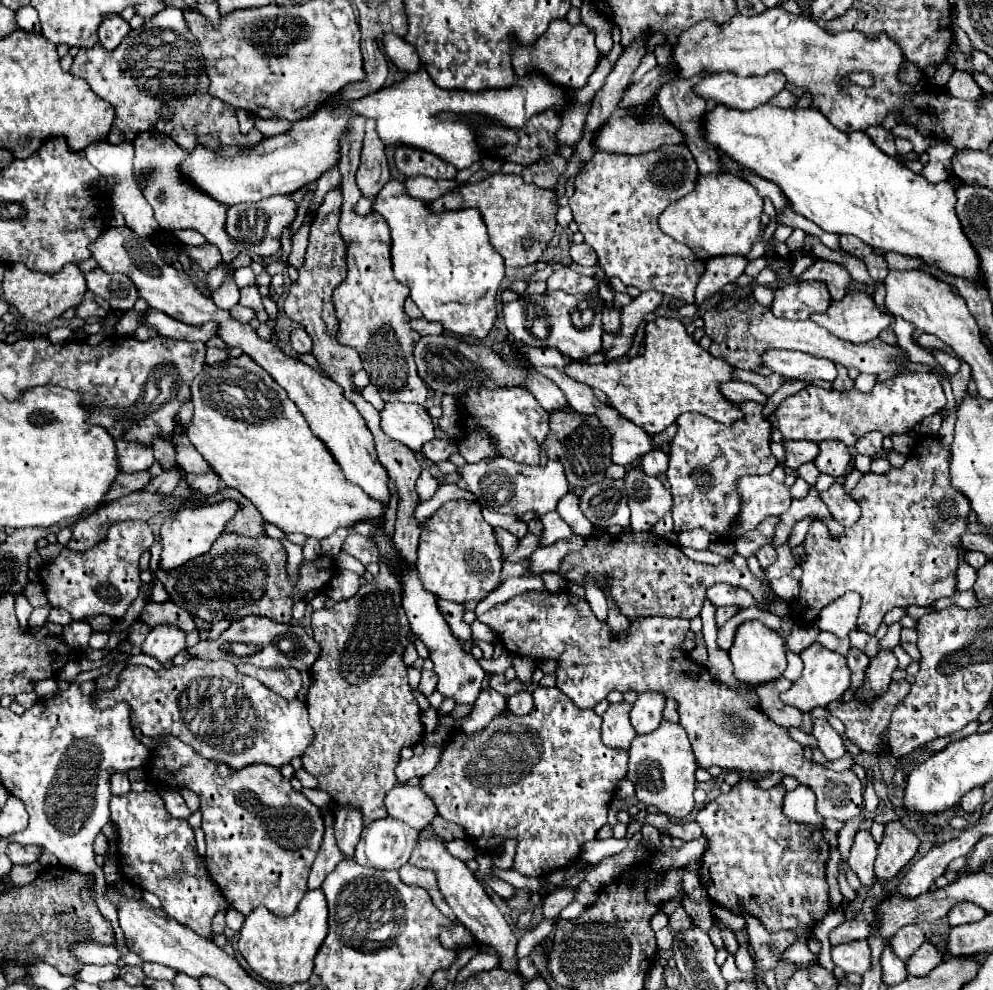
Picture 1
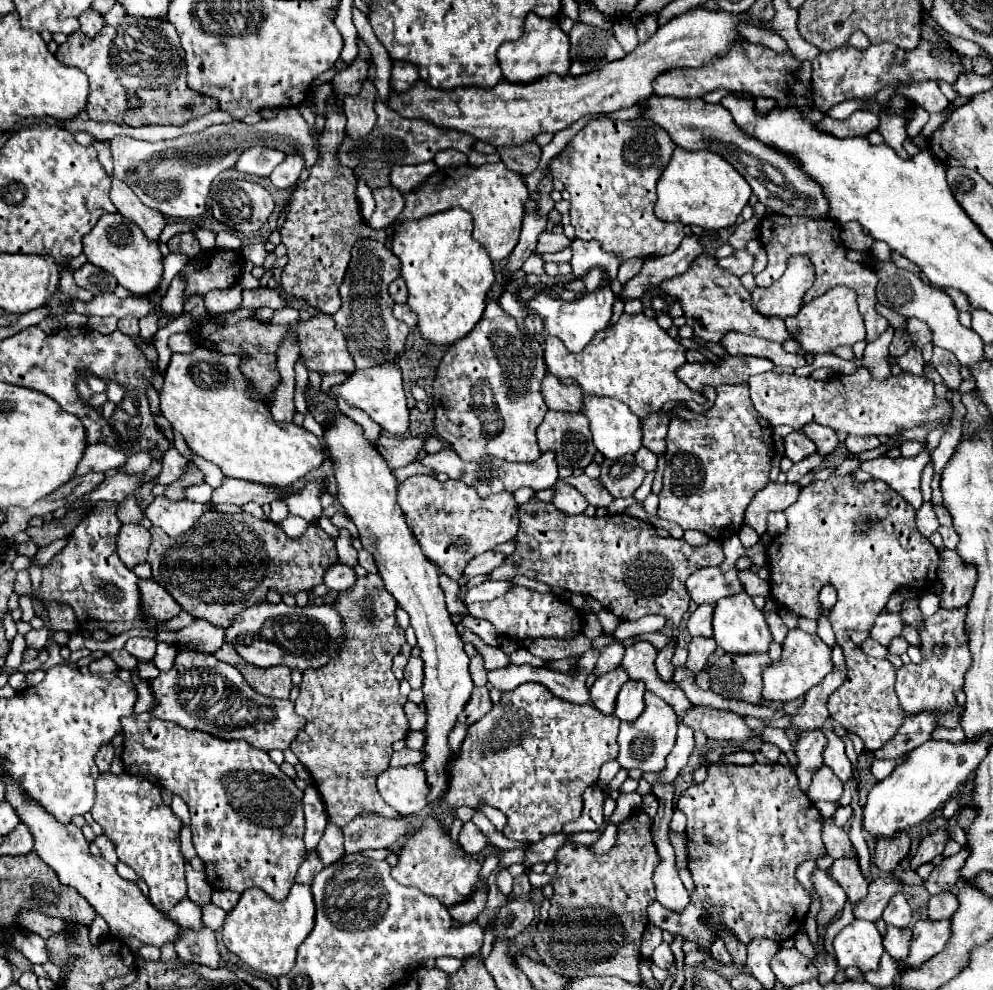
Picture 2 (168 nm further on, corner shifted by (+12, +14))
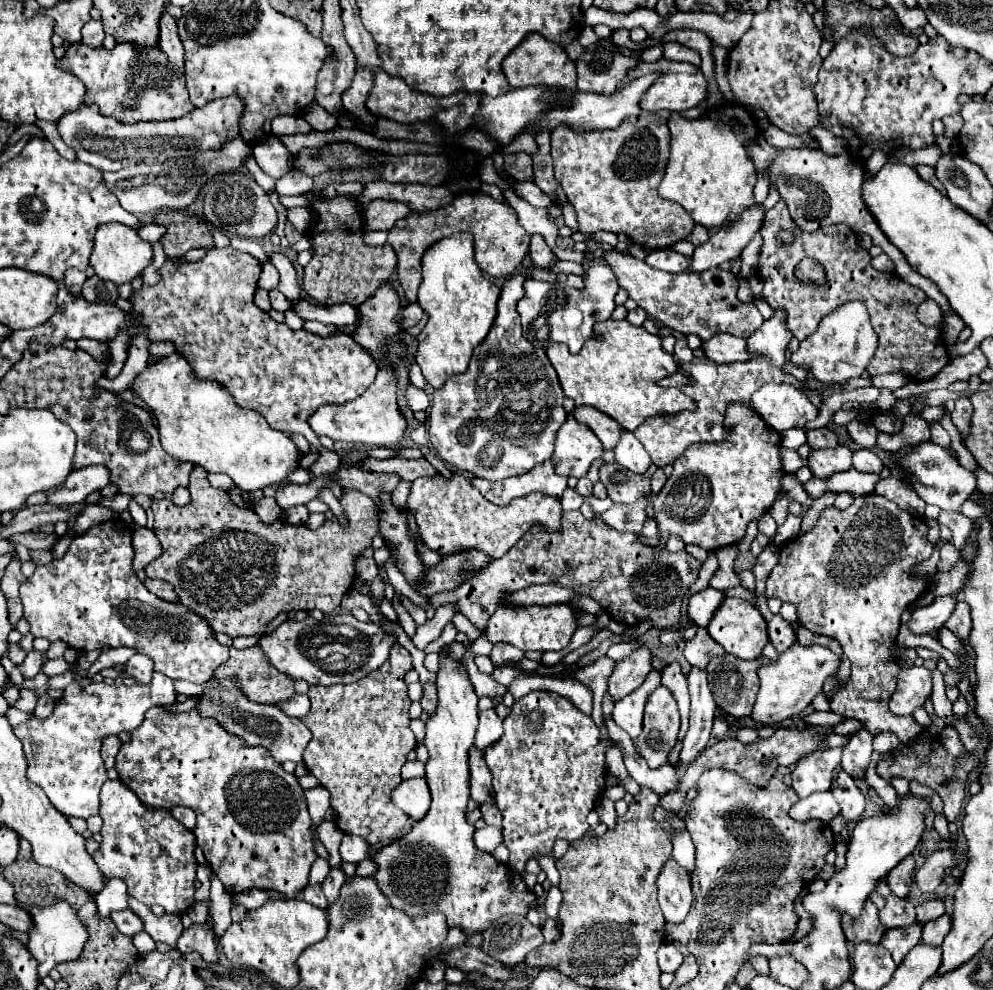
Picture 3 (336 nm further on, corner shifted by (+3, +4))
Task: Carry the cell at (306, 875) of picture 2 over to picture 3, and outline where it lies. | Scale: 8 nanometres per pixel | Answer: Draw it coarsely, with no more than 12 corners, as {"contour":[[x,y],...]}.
{"contour":[[309,884],[301,898],[313,906],[327,908],[321,884]]}

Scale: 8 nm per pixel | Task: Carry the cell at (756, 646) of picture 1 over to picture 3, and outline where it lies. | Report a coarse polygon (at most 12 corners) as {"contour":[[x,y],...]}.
{"contour":[[725,598],[707,626],[727,654],[755,660],[767,622],[743,598]]}

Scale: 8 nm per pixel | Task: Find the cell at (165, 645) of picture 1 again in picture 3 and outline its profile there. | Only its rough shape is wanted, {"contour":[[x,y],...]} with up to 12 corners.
{"contour":[[135,654],[125,672],[141,684],[149,684],[153,660]]}

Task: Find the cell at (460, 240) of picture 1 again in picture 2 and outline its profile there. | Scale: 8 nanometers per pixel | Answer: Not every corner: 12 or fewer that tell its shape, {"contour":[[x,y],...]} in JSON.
{"contour":[[462,208],[402,222],[392,252],[424,340],[486,308],[494,266]]}

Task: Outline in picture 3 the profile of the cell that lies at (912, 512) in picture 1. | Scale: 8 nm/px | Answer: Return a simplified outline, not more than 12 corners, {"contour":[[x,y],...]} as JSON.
{"contour":[[885,496],[825,508],[783,544],[769,598],[841,644],[831,710],[893,732],[903,610],[933,544]]}

